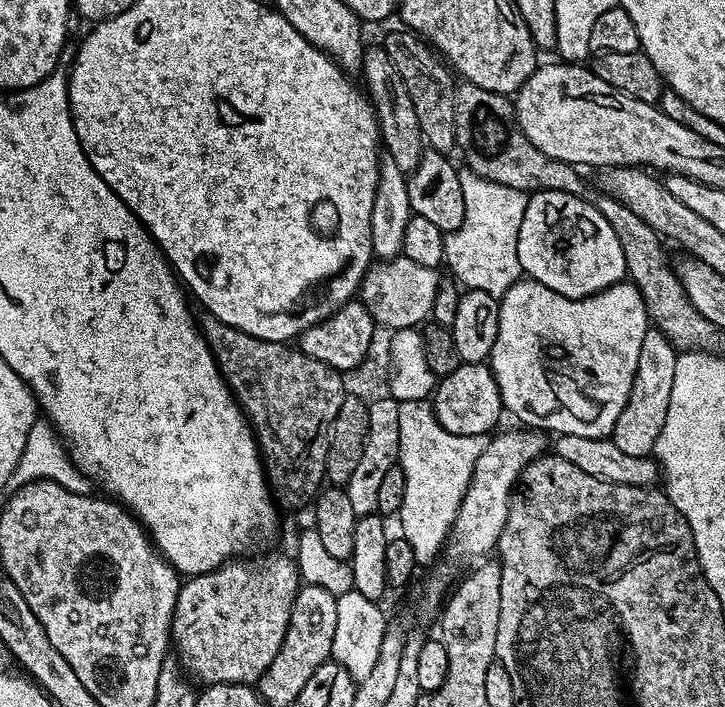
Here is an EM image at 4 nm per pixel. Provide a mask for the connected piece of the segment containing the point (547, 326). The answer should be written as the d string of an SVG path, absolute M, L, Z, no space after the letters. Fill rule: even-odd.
M521 278L517 280L504 296L499 297L500 313L498 314L498 338L494 338L494 346L490 357L490 367L498 382L500 397L505 409L517 416L521 425L533 430L543 430L548 434L579 434L581 438L611 437L614 426L618 422L618 414L622 414L622 406L626 406L626 398L630 398L630 386L634 386L634 374L638 370L638 354L642 354L642 338L650 331L648 311L642 302L642 294L631 282L621 282L606 290L596 292L593 296L583 296L575 300L566 298L550 286L542 286L542 282Z

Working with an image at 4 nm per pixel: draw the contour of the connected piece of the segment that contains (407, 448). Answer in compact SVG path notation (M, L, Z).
M427 399L400 402L399 439L400 456L398 467L406 474L406 498L398 513L403 539L414 550L421 565L428 564L440 552L440 547L449 543L452 523L456 520L474 466L486 443L482 436L450 434L432 413Z

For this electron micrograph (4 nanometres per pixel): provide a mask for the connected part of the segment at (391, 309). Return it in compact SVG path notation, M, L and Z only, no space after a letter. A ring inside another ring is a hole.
M403 254L387 262L373 262L360 283L358 299L381 329L415 328L431 317L434 298L440 289L442 276L430 266L422 266Z

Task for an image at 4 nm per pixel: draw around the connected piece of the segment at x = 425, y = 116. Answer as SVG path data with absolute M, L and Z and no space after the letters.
M397 28L387 34L382 47L394 63L402 78L406 92L413 100L419 129L422 130L425 145L435 152L445 154L455 149L454 102L456 101L456 80L451 69L437 56L437 53L410 30Z

